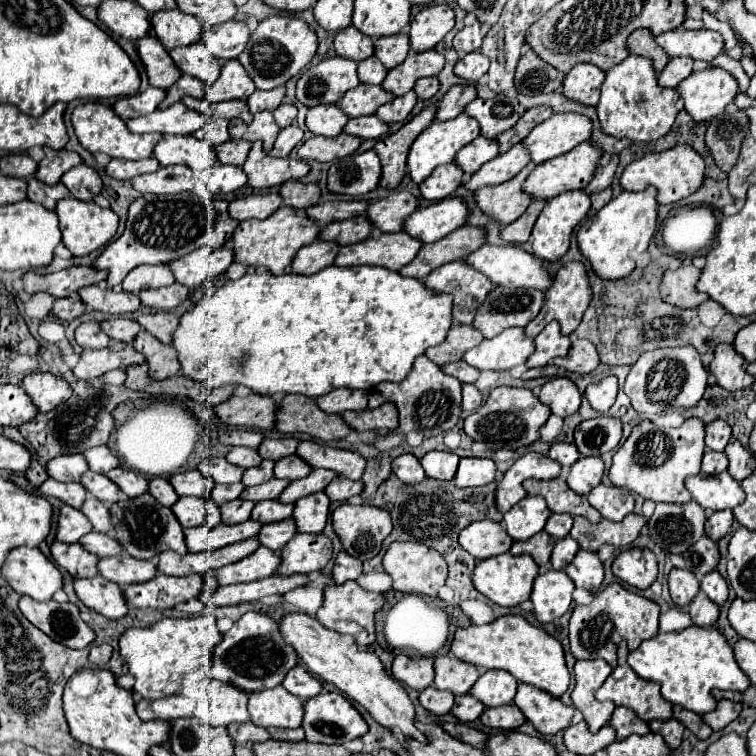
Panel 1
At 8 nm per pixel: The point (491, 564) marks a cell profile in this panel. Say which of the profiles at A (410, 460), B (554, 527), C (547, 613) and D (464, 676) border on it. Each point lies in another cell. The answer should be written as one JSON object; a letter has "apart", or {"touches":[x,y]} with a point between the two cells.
{"A":"apart","B":"apart","C":{"touches":[532,586]},"D":"apart"}

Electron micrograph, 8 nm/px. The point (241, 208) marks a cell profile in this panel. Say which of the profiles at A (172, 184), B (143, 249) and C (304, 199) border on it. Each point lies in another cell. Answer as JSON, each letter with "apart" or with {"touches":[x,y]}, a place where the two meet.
{"A":"apart","B":{"touches":[230,215]},"C":{"touches":[281,196]}}

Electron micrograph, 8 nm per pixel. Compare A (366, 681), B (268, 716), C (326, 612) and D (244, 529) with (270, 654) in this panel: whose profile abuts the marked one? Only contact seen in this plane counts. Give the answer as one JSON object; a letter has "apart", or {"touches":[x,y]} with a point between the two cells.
{"A":{"touches":[288,643]},"B":{"touches":[265,689]},"C":"apart","D":"apart"}

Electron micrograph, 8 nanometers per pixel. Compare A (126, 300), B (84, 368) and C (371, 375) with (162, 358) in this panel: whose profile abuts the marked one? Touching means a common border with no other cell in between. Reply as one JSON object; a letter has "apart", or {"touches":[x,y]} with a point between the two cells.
{"A":"apart","B":{"touches":[139,352]},"C":{"touches":[177,356]}}

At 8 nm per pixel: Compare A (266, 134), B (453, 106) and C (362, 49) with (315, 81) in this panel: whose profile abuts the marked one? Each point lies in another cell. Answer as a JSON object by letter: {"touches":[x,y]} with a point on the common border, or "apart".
{"A":"apart","B":"apart","C":{"touches":[345,58]}}

